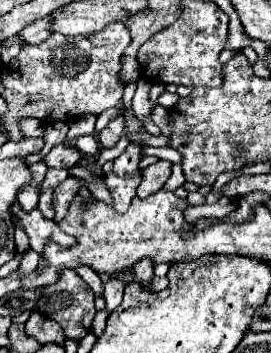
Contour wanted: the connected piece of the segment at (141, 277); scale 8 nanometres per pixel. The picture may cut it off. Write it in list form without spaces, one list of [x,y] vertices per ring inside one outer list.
[[[141,260],[133,266],[133,280],[141,286],[141,290],[151,292],[153,282],[153,264],[149,260]]]

